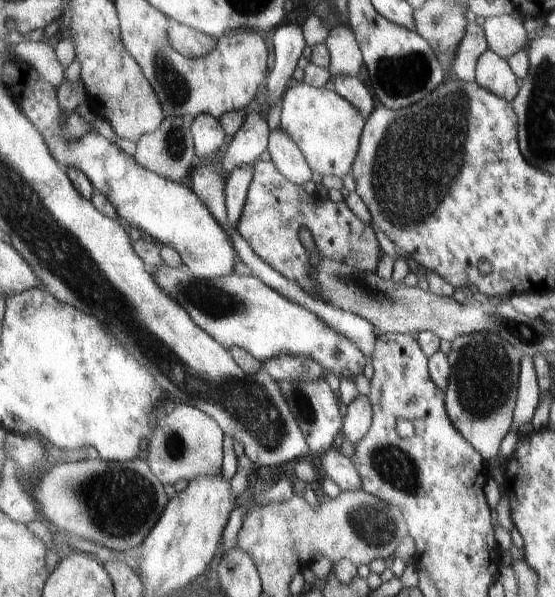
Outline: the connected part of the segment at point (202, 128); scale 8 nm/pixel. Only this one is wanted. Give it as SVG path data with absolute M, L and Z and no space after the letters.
M201 114L190 120L196 152L201 159L217 153L227 141L221 120L213 114Z

